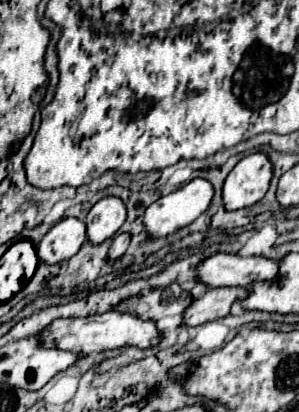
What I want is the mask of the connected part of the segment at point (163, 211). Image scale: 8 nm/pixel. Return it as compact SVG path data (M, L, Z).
M194 178L182 188L160 196L148 206L144 226L150 236L168 236L192 224L212 202L212 184L206 178Z

